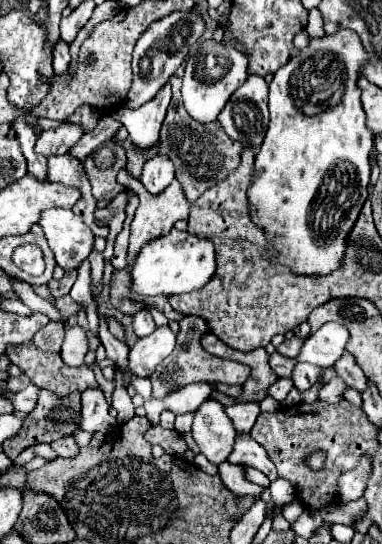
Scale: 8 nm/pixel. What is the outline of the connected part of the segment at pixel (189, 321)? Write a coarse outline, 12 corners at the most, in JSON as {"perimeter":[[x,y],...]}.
{"perimeter":[[185,316],[153,372],[153,396],[193,382],[243,384],[251,368],[201,348],[207,320]]}

